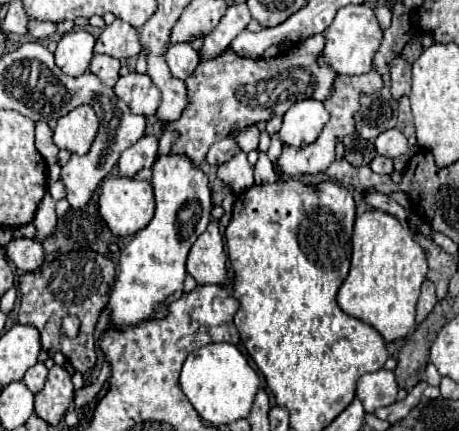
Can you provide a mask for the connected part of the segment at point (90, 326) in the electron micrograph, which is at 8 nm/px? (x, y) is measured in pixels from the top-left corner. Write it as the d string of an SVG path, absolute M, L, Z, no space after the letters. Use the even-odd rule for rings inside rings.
M71 251L67 255L59 255L55 261L43 265L35 273L27 273L19 277L21 291L21 309L19 323L33 325L41 333L41 345L45 351L55 349L61 351L75 371L85 373L97 361L95 351L95 325L101 311L107 305L109 291L115 281L115 265L107 257L95 251ZM65 315L77 315L81 319L81 331L77 339L69 339L59 331L59 321Z

